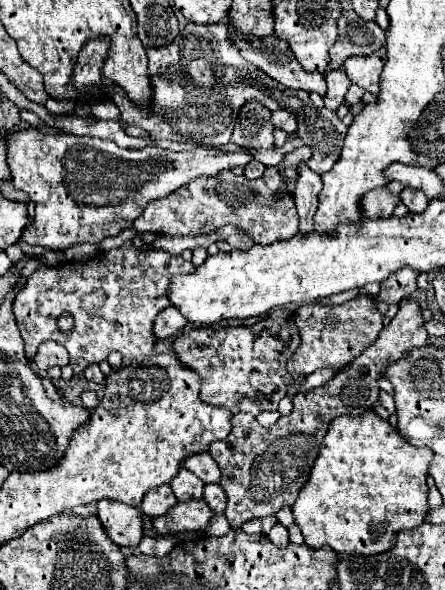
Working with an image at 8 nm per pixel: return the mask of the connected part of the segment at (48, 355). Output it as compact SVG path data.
M44 342L38 348L38 354L34 358L38 368L50 368L50 366L66 366L69 364L69 354L56 342Z

